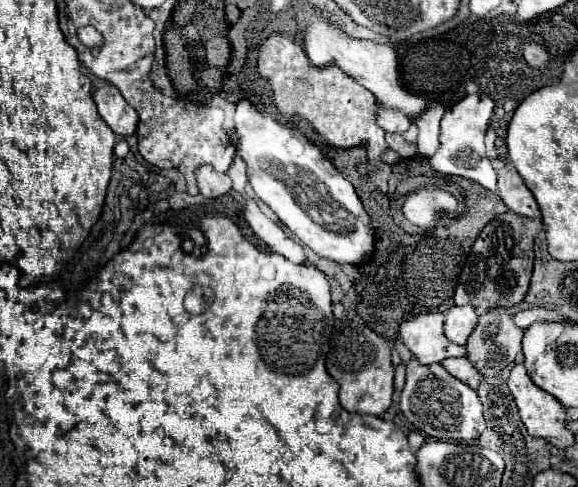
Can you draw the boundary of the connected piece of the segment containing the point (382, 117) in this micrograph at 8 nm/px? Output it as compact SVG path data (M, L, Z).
M378 103L378 109L376 109L376 123L378 127L382 127L384 131L392 131L392 133L404 133L412 121L410 117L404 117L402 111L396 111L396 109L386 109L384 105Z

